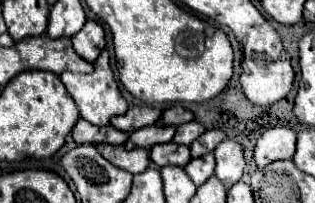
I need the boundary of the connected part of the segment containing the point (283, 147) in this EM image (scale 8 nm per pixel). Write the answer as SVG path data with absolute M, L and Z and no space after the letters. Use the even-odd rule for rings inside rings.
M288 127L268 129L254 147L254 161L262 169L272 161L292 159L296 149L296 133Z

